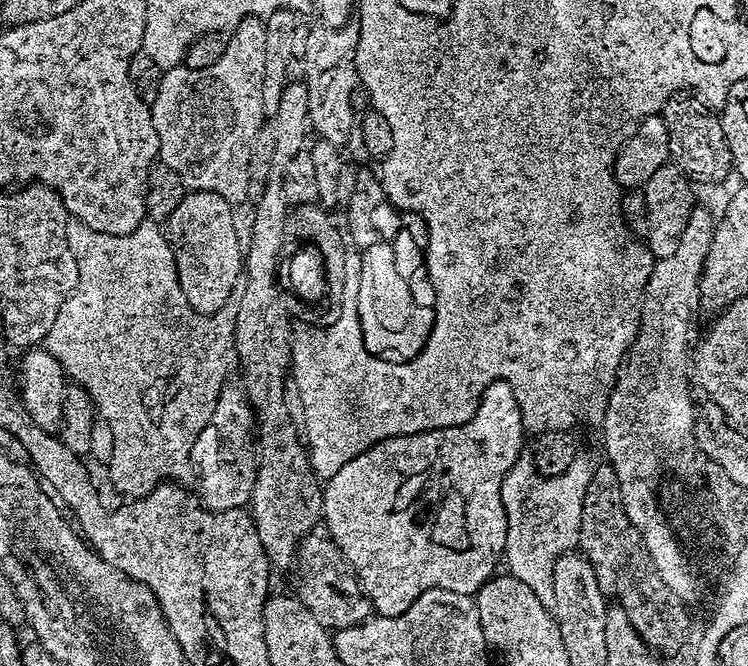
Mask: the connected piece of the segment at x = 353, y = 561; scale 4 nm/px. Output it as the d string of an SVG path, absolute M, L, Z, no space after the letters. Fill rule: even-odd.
M496 380L480 396L480 404L476 408L476 413L470 418L470 422L459 424L453 428L439 428L433 432L420 432L416 436L395 436L386 438L372 448L367 448L362 454L350 458L346 466L338 470L323 485L324 501L322 502L322 524L326 529L326 535L342 558L348 563L348 568L360 584L360 591L364 594L364 599L372 604L372 611L378 616L397 616L406 610L420 595L426 590L450 590L454 594L475 597L477 590L497 575L499 566L504 560L504 547L506 546L506 516L500 494L502 492L502 482L506 474L514 466L516 460L521 459L523 450L526 448L526 429L522 422L522 414L518 410L518 402L514 398L514 392L503 380Z

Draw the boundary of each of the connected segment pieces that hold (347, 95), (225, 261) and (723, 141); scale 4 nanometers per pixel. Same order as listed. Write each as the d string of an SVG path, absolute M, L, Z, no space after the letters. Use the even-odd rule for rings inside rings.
M317 27L317 32L312 32L302 40L302 56L304 52L304 76L303 83L308 85L308 123L311 131L319 139L328 140L337 146L343 145L348 131L353 131L354 116L352 120L352 95L358 92L358 77L356 75L356 37L344 30L334 28Z
M188 190L166 221L166 235L172 246L182 294L186 294L186 302L190 302L195 312L203 316L213 316L229 303L242 280L242 236L236 233L232 208L216 192Z
M675 92L661 108L660 115L666 122L669 135L669 161L681 173L695 183L720 182L728 174L731 175L732 155L725 132L722 130L719 117L706 107L700 97L691 93Z

